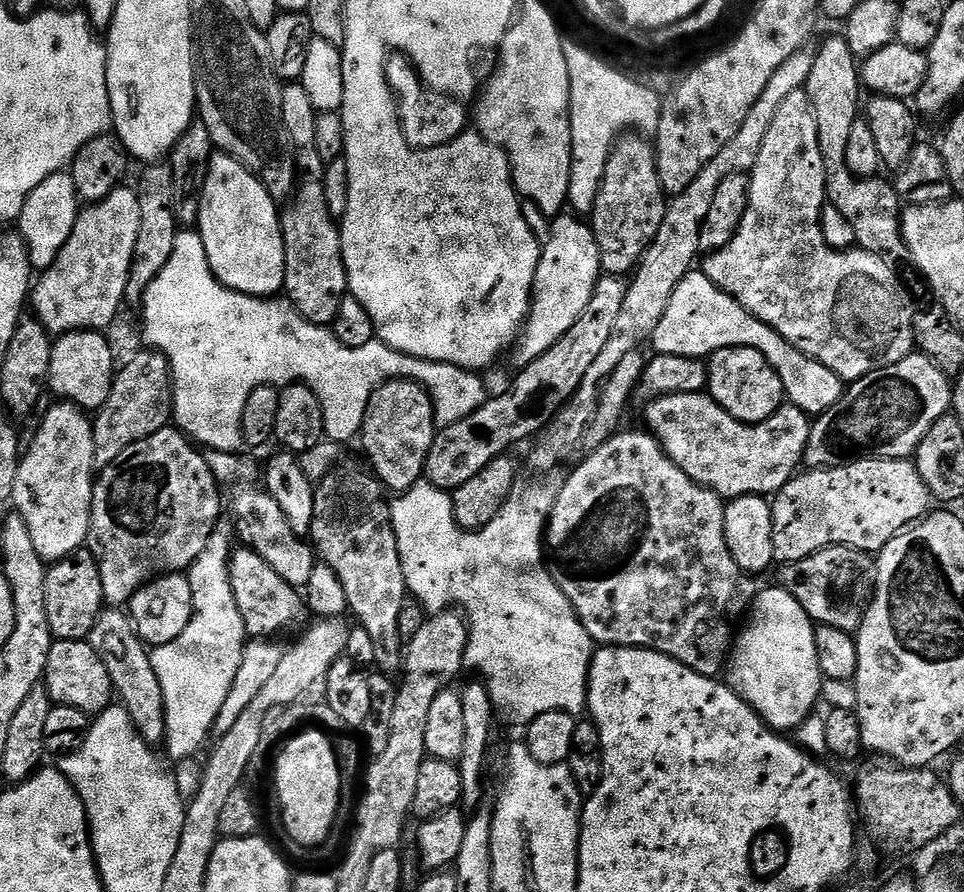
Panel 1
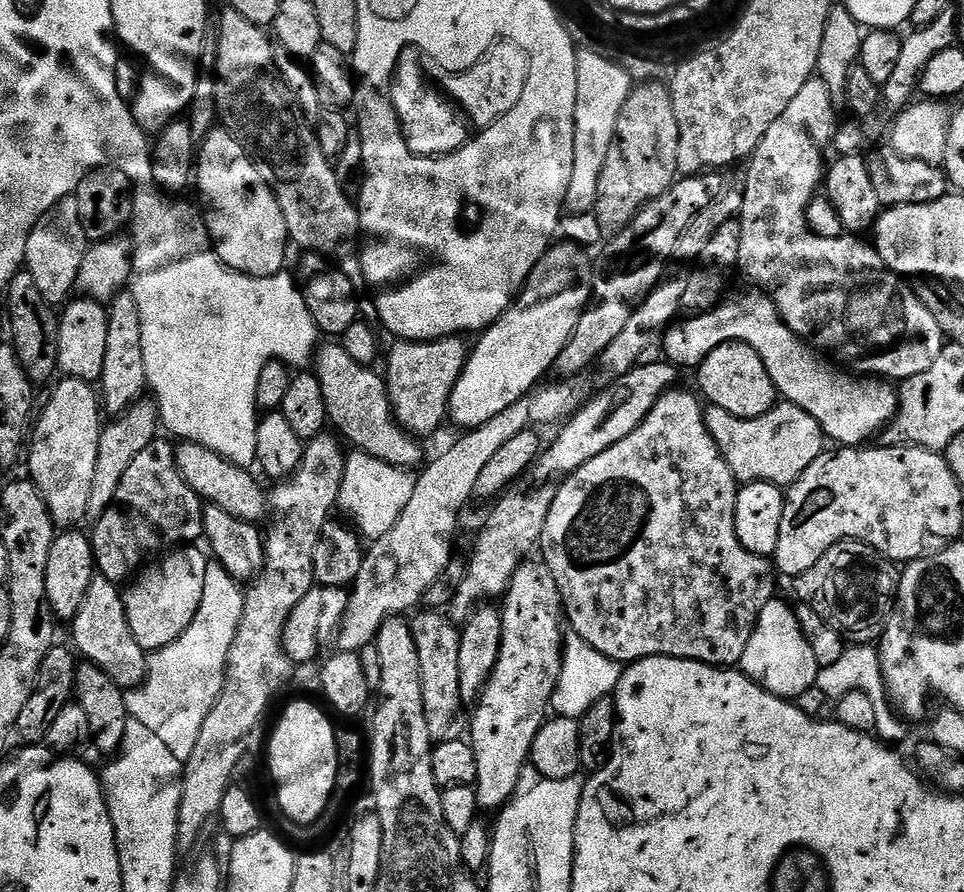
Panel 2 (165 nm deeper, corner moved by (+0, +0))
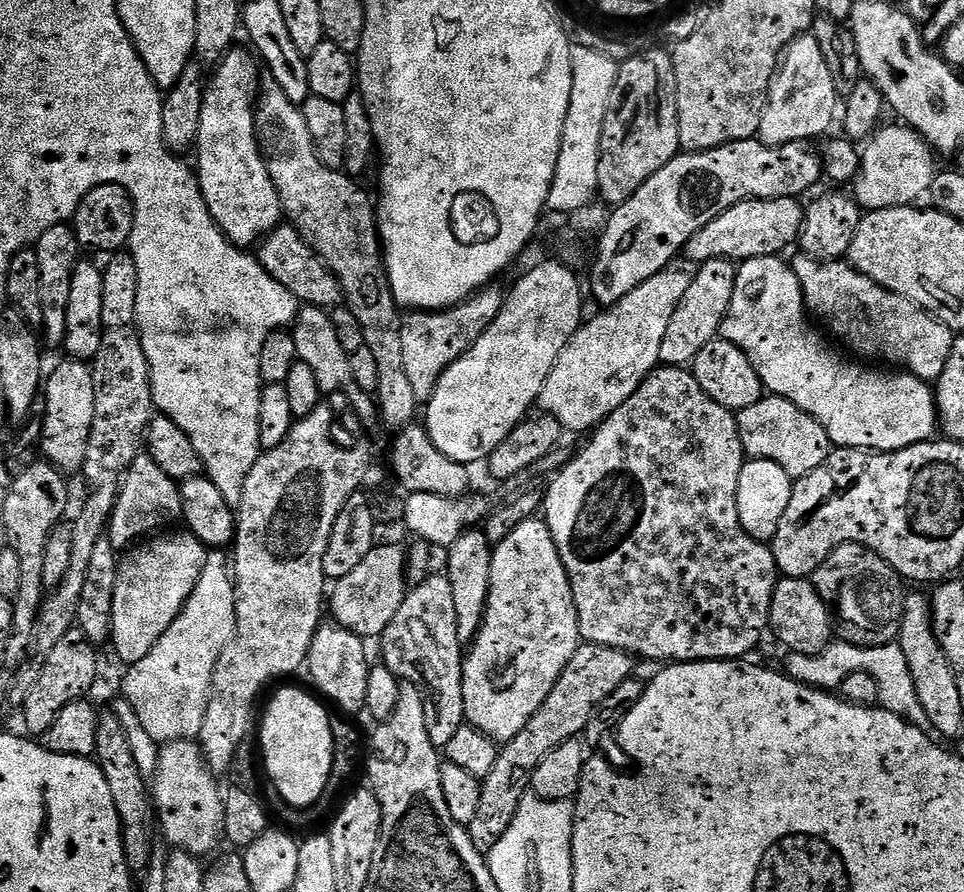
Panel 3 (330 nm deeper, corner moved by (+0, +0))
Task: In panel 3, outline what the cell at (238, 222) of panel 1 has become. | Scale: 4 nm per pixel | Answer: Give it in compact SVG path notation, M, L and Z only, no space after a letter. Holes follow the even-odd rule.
M229 52L211 73L212 81L209 79L204 89L202 122L194 149L200 189L214 222L231 244L245 250L251 249L251 244L259 245L282 220L278 190L260 154L256 135L254 101L262 83L262 72L257 57L248 52Z

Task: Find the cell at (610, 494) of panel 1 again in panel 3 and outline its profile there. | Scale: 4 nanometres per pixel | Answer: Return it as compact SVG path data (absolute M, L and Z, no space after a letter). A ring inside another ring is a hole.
M660 366L651 376L644 377L640 381L638 390L634 390L634 394L630 394L630 398L626 398L626 402L622 402L622 406L618 406L618 410L614 410L600 423L600 427L591 433L588 445L581 450L577 456L573 455L568 463L551 477L552 485L546 488L546 495L542 505L542 519L548 525L550 534L554 538L554 546L558 546L558 554L562 558L562 566L566 570L566 574L570 578L570 586L574 594L574 606L578 610L578 626L580 627L581 641L589 644L597 644L598 646L610 646L614 650L622 650L627 652L633 658L641 660L658 660L661 662L687 662L689 660L738 660L747 657L747 652L752 652L756 648L756 643L763 638L764 632L769 631L768 615L770 614L770 602L774 598L774 590L778 579L778 569L776 559L772 553L771 547L763 540L755 540L750 538L750 534L746 534L746 530L742 526L742 522L738 518L738 478L742 474L742 466L745 462L744 447L742 440L738 434L738 426L736 418L729 408L718 406L718 402L714 402L714 398L710 398L706 394L706 390L702 390L702 386L698 386L696 377L691 371L684 366Z

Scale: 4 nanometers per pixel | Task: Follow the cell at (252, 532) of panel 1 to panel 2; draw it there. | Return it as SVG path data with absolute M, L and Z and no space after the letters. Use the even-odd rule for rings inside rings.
M181 443L176 448L176 465L186 482L200 496L201 501L207 502L211 507L226 510L226 514L234 514L234 518L242 518L254 525L261 523L260 519L269 515L269 493L251 475L247 468L240 468L234 462L214 454L201 444Z

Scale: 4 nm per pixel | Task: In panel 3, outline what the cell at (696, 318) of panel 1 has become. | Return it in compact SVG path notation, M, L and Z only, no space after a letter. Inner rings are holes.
M763 256L762 258L750 258L743 261L736 270L736 285L734 286L734 298L728 307L728 317L724 320L724 325L719 330L719 335L723 339L729 340L734 346L738 346L746 354L746 358L750 358L750 366L754 366L754 370L758 370L758 378L763 382L765 389L773 396L781 396L790 402L794 402L794 406L798 406L806 414L813 416L822 426L822 430L826 430L826 434L832 439L836 448L859 448L861 450L871 450L874 452L897 452L903 448L909 448L915 444L923 444L925 440L931 440L938 432L938 413L936 410L936 397L933 389L929 387L923 380L919 380L916 376L910 376L903 370L880 370L884 372L875 372L875 367L865 366L863 363L851 364L848 360L843 360L814 329L808 325L810 321L809 313L804 306L804 291L798 282L798 278L794 274L791 263L785 262L780 256Z

